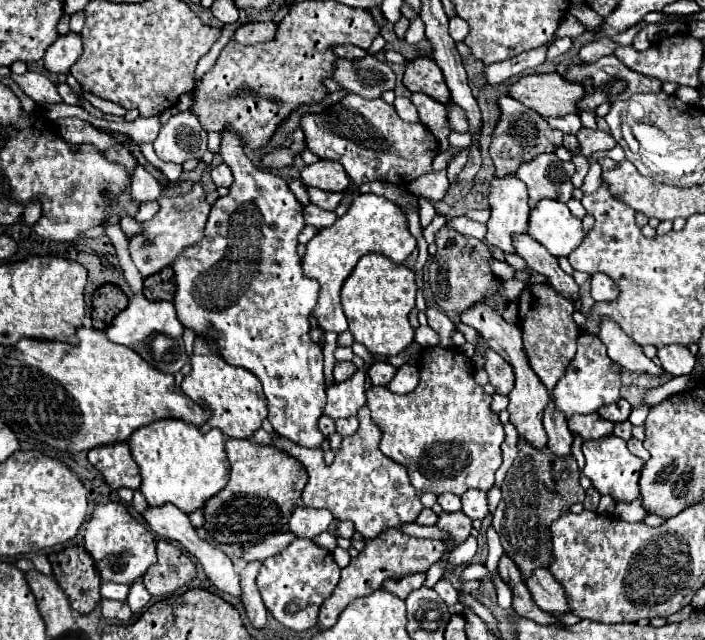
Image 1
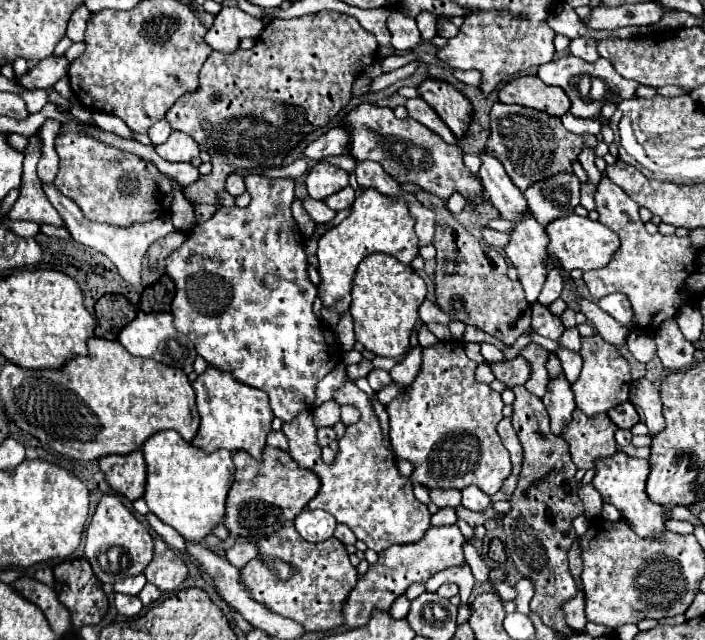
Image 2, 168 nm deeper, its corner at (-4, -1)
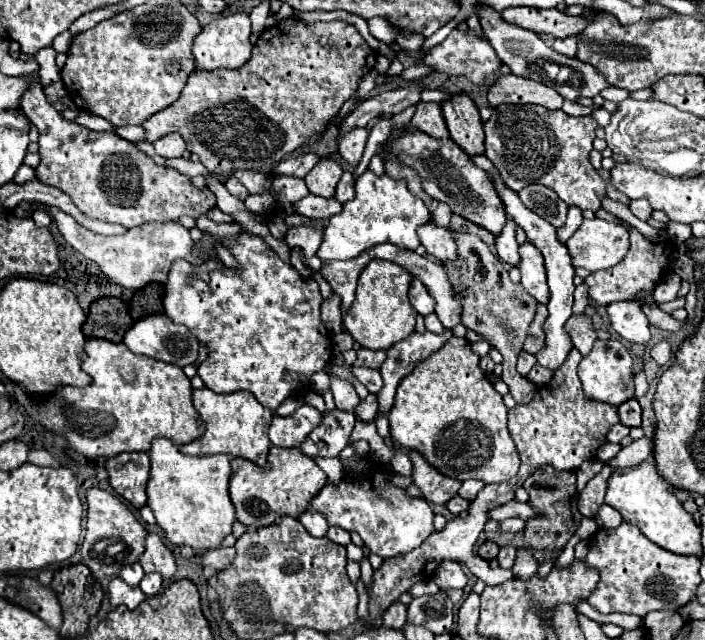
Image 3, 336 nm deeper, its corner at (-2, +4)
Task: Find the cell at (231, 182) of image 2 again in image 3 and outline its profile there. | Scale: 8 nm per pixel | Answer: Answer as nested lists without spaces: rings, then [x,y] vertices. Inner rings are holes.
[[[230,176],[228,180],[226,180],[226,188],[228,188],[228,192],[232,194],[232,196],[236,196],[236,198],[240,198],[240,200],[244,200],[246,196],[248,196],[248,190],[240,184],[240,180],[238,178],[234,178],[234,176]]]

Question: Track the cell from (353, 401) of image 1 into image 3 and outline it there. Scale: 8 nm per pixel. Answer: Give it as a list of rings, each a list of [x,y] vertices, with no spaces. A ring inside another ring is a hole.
[[[304,404],[292,416],[286,418],[274,416],[268,436],[274,446],[282,446],[282,448],[300,446],[302,440],[308,436],[308,432],[322,422],[322,418],[324,418],[322,412]]]

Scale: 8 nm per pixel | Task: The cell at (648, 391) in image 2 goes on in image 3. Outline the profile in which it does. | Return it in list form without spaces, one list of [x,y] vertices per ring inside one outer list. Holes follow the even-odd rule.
[[[642,436],[640,440],[634,440],[628,448],[622,448],[616,458],[610,460],[612,468],[620,468],[620,466],[634,466],[642,460],[650,460],[652,456],[652,440],[648,436]]]

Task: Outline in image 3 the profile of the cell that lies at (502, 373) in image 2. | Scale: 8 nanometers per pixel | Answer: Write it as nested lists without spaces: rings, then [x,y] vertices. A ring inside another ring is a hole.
[[[520,352],[520,356],[518,356],[518,366],[516,366],[516,368],[518,368],[518,372],[520,372],[522,376],[526,376],[534,364],[536,364],[536,358],[534,358],[532,354]]]

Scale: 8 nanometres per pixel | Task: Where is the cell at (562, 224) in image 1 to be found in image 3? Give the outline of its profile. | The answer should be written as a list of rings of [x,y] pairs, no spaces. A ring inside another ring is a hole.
[[[600,218],[584,220],[582,226],[568,238],[566,248],[574,268],[586,268],[588,272],[606,270],[626,256],[630,248],[628,230]]]

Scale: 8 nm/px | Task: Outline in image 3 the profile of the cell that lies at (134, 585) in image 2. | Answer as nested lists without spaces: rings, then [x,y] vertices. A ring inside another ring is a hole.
[[[136,562],[136,564],[132,564],[132,566],[122,568],[120,578],[122,578],[128,586],[138,586],[138,584],[140,584],[140,580],[144,578],[144,570],[142,570],[142,566]]]

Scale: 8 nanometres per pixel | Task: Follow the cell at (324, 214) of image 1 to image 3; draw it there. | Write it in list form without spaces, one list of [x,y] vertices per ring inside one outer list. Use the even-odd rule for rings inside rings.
[[[308,194],[294,204],[296,214],[308,216],[308,218],[322,218],[322,220],[332,218],[340,210],[342,210],[342,204],[336,198],[320,198],[314,194]]]

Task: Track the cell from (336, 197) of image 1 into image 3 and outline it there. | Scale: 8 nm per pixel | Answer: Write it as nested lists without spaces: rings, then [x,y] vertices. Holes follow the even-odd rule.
[[[346,170],[346,172],[342,174],[342,178],[340,178],[338,186],[336,186],[334,198],[336,198],[340,204],[344,204],[344,202],[348,202],[348,200],[354,198],[354,178],[352,178],[352,172]]]

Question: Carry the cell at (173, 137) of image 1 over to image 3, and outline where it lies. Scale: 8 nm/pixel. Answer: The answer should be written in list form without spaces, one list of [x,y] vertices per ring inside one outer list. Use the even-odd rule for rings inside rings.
[[[166,134],[154,142],[154,148],[164,158],[178,158],[186,152],[186,142],[180,134]]]

